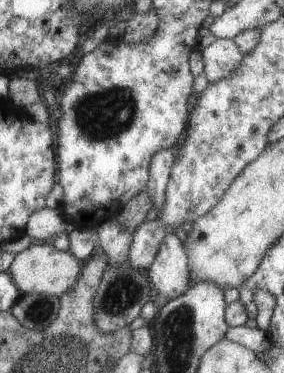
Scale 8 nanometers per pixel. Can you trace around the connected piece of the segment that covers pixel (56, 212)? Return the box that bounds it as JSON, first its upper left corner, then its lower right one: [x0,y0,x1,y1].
[25,207,76,242]

